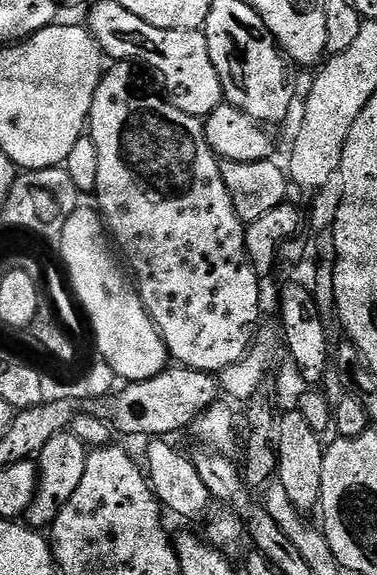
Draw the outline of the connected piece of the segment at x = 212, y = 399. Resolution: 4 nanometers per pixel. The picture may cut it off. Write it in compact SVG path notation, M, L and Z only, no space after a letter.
M180 365L166 366L153 379L128 382L122 387L110 399L84 400L83 411L86 415L107 416L112 426L125 435L173 437L169 435L184 427L185 430L192 428L193 422L219 399L219 379L216 374Z

